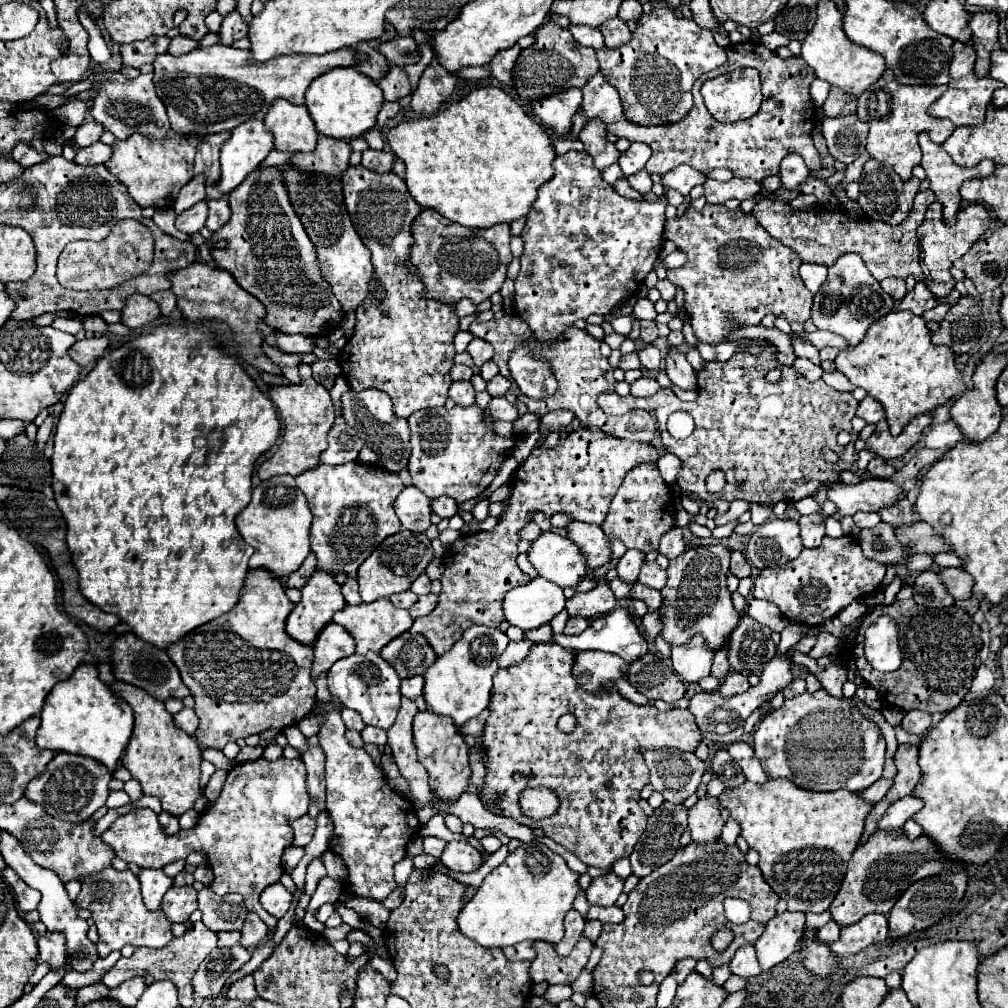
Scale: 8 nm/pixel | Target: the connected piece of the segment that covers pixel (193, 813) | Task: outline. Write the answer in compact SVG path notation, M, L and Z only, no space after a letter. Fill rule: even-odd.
M190 809L179 817L180 829L188 830L195 827L199 819L199 813L195 809Z

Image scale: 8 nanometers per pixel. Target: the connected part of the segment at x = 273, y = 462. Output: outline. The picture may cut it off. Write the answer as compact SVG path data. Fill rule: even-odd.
M300 365L302 385L290 385L290 387L272 387L270 399L276 405L278 415L284 421L284 435L280 439L280 445L276 453L258 469L258 477L270 479L274 475L292 475L298 477L298 473L304 473L304 469L314 469L320 465L320 453L326 449L326 435L334 425L334 405L330 399L328 389L324 389L316 379L312 377L310 365Z

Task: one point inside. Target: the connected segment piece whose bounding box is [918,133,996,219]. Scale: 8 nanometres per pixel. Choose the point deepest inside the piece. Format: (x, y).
(945, 176)

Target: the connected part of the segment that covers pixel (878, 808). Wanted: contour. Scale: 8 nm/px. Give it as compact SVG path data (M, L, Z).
M900 745L896 755L894 755L896 767L898 767L898 775L894 777L894 785L892 789L886 793L886 797L882 801L878 801L874 805L874 809L870 811L868 819L866 819L866 831L862 835L862 841L866 841L878 827L880 817L884 815L884 811L898 799L910 795L914 791L914 787L918 785L922 771L918 765L918 745Z

